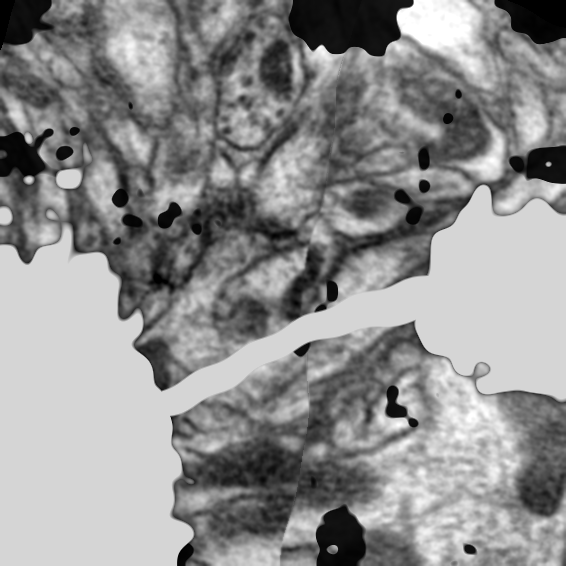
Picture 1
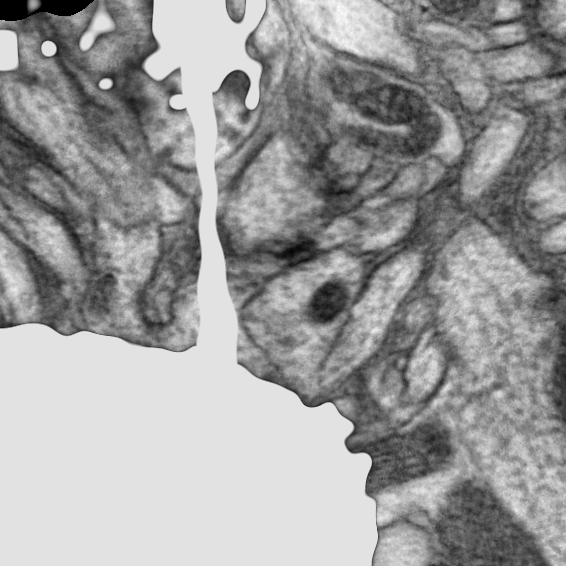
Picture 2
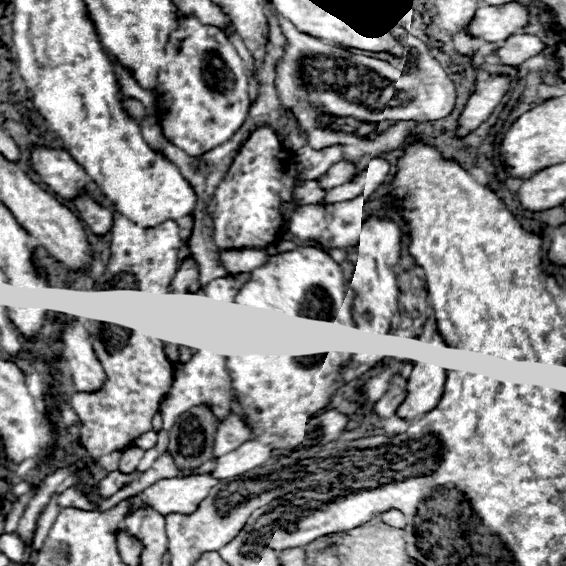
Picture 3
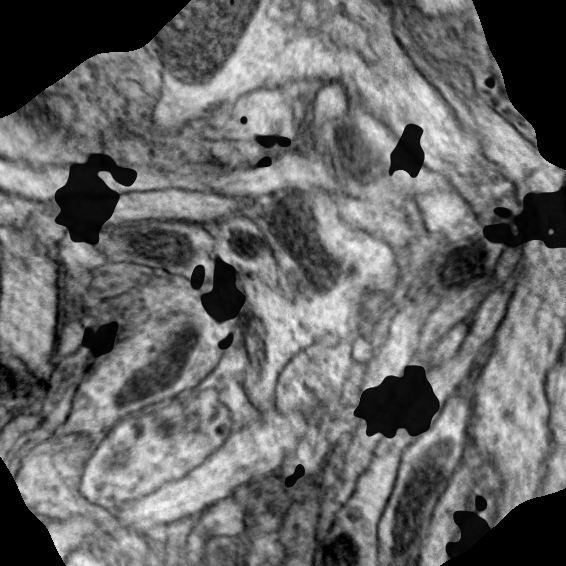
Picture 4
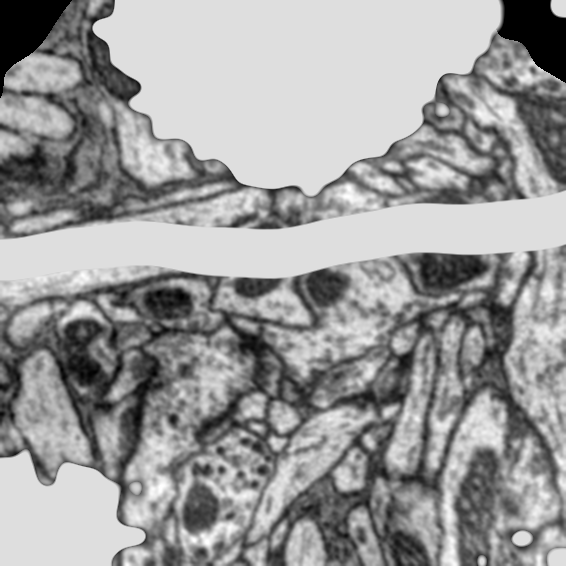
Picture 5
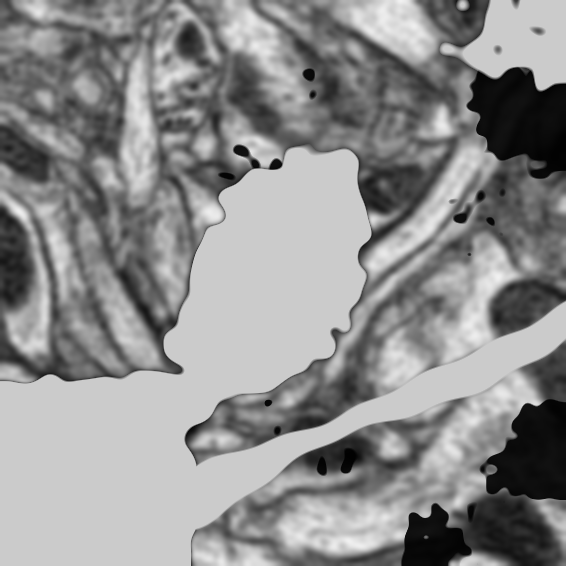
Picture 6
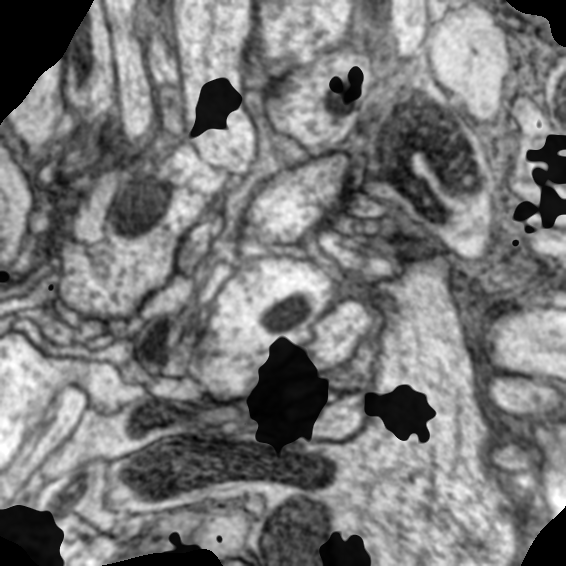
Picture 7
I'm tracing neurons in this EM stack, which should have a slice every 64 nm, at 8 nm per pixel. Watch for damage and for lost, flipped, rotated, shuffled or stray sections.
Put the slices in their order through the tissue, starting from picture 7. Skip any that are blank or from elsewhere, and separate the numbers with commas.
7, 3, 2, 1, 5, 6, 4

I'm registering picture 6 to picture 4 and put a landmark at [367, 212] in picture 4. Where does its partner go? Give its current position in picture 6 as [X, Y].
[278, 410]

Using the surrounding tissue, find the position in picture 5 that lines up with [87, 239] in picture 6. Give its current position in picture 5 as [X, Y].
[407, 439]

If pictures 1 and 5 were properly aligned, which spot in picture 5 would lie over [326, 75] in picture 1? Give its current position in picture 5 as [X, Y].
[154, 464]

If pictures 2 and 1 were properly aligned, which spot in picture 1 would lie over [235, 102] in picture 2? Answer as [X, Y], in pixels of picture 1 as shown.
[272, 99]

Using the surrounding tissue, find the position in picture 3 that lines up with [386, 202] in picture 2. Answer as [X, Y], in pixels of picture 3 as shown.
[354, 191]

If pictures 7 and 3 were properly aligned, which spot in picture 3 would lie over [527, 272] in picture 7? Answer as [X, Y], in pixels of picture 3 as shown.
[497, 90]

